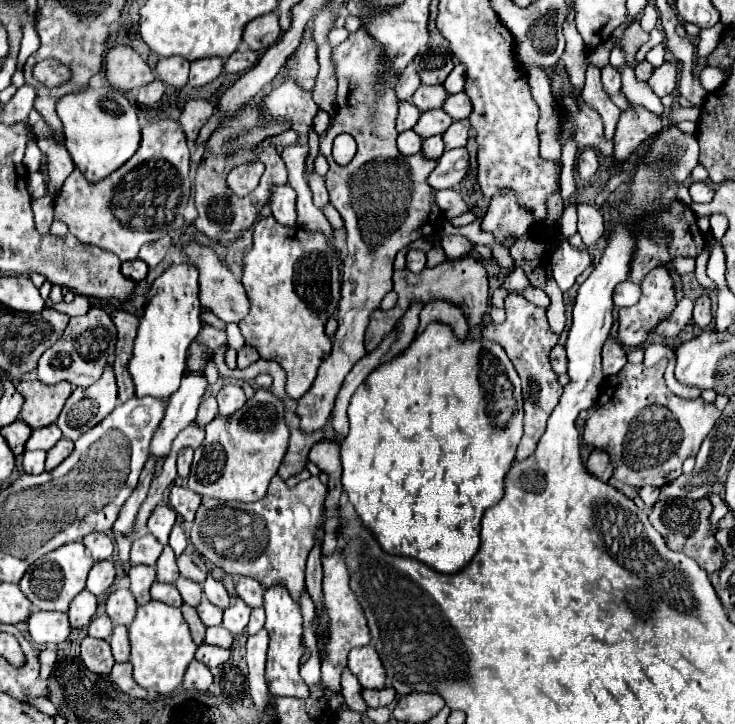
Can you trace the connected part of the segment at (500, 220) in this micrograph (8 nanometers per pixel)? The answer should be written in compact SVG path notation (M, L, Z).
M508 190L494 196L482 220L482 230L490 230L498 244L502 244L508 236L520 238L530 232L530 228L532 216L528 216L528 208L520 208L520 202Z

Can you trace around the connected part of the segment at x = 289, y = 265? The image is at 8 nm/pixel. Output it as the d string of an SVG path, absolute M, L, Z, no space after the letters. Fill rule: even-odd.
M272 216L260 218L254 224L254 246L244 254L242 286L250 298L250 312L238 324L248 346L256 348L260 358L278 362L286 372L286 396L302 398L314 384L318 366L332 350L332 340L326 336L324 326L336 312L340 302L340 258L328 246L322 232L308 232L298 226L280 226Z

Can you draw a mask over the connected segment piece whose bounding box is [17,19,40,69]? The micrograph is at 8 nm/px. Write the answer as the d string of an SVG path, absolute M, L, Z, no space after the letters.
M31 19L24 23L22 27L23 37L20 43L20 50L17 58L17 69L23 69L24 64L29 56L31 56L40 47L38 34L35 27L35 20Z

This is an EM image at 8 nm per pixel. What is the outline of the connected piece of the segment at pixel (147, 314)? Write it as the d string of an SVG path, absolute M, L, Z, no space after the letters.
M186 262L170 266L158 276L148 292L144 312L140 316L138 336L134 340L134 356L128 362L128 370L134 378L136 396L152 396L156 400L168 400L186 372L188 348L202 328L200 298L198 298L198 270Z

